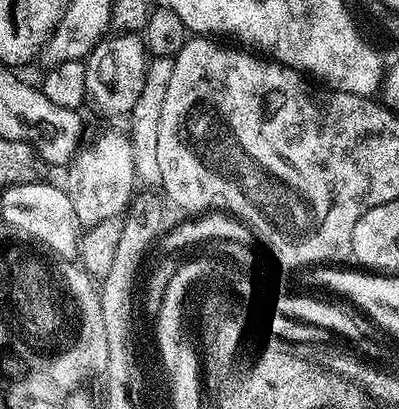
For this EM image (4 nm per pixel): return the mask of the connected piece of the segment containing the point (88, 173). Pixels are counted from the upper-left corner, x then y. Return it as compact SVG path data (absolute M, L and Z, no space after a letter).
M108 132L100 137L96 145L83 147L67 165L68 184L66 191L70 202L74 202L74 214L81 229L87 230L106 222L106 218L120 216L133 199L132 184L137 183L134 154L127 135Z

